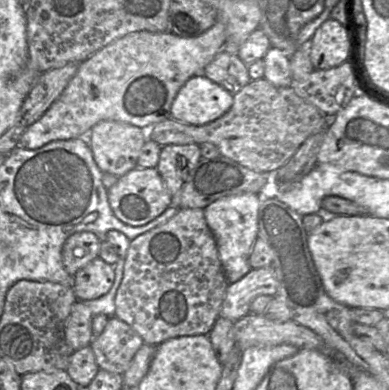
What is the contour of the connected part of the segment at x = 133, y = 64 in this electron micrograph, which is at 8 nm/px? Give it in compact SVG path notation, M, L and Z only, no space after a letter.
M219 19L205 32L196 37L181 37L177 36L171 32L150 32L150 31L137 31L129 33L115 41L111 44L106 45L99 51L95 52L85 60L79 63L76 74L67 84L66 88L63 90L61 95L51 104L47 111L30 125L22 134L19 140L19 146L25 149L38 149L49 142L56 140L68 140L72 138L86 138L90 129L98 122L102 120L113 120L123 123L128 123L137 126L141 129L148 130L153 125L170 118L170 108L172 102L178 93L179 89L185 84L185 82L198 74L202 74L203 69L214 59L214 57L224 48L226 41L226 29L223 22Z

